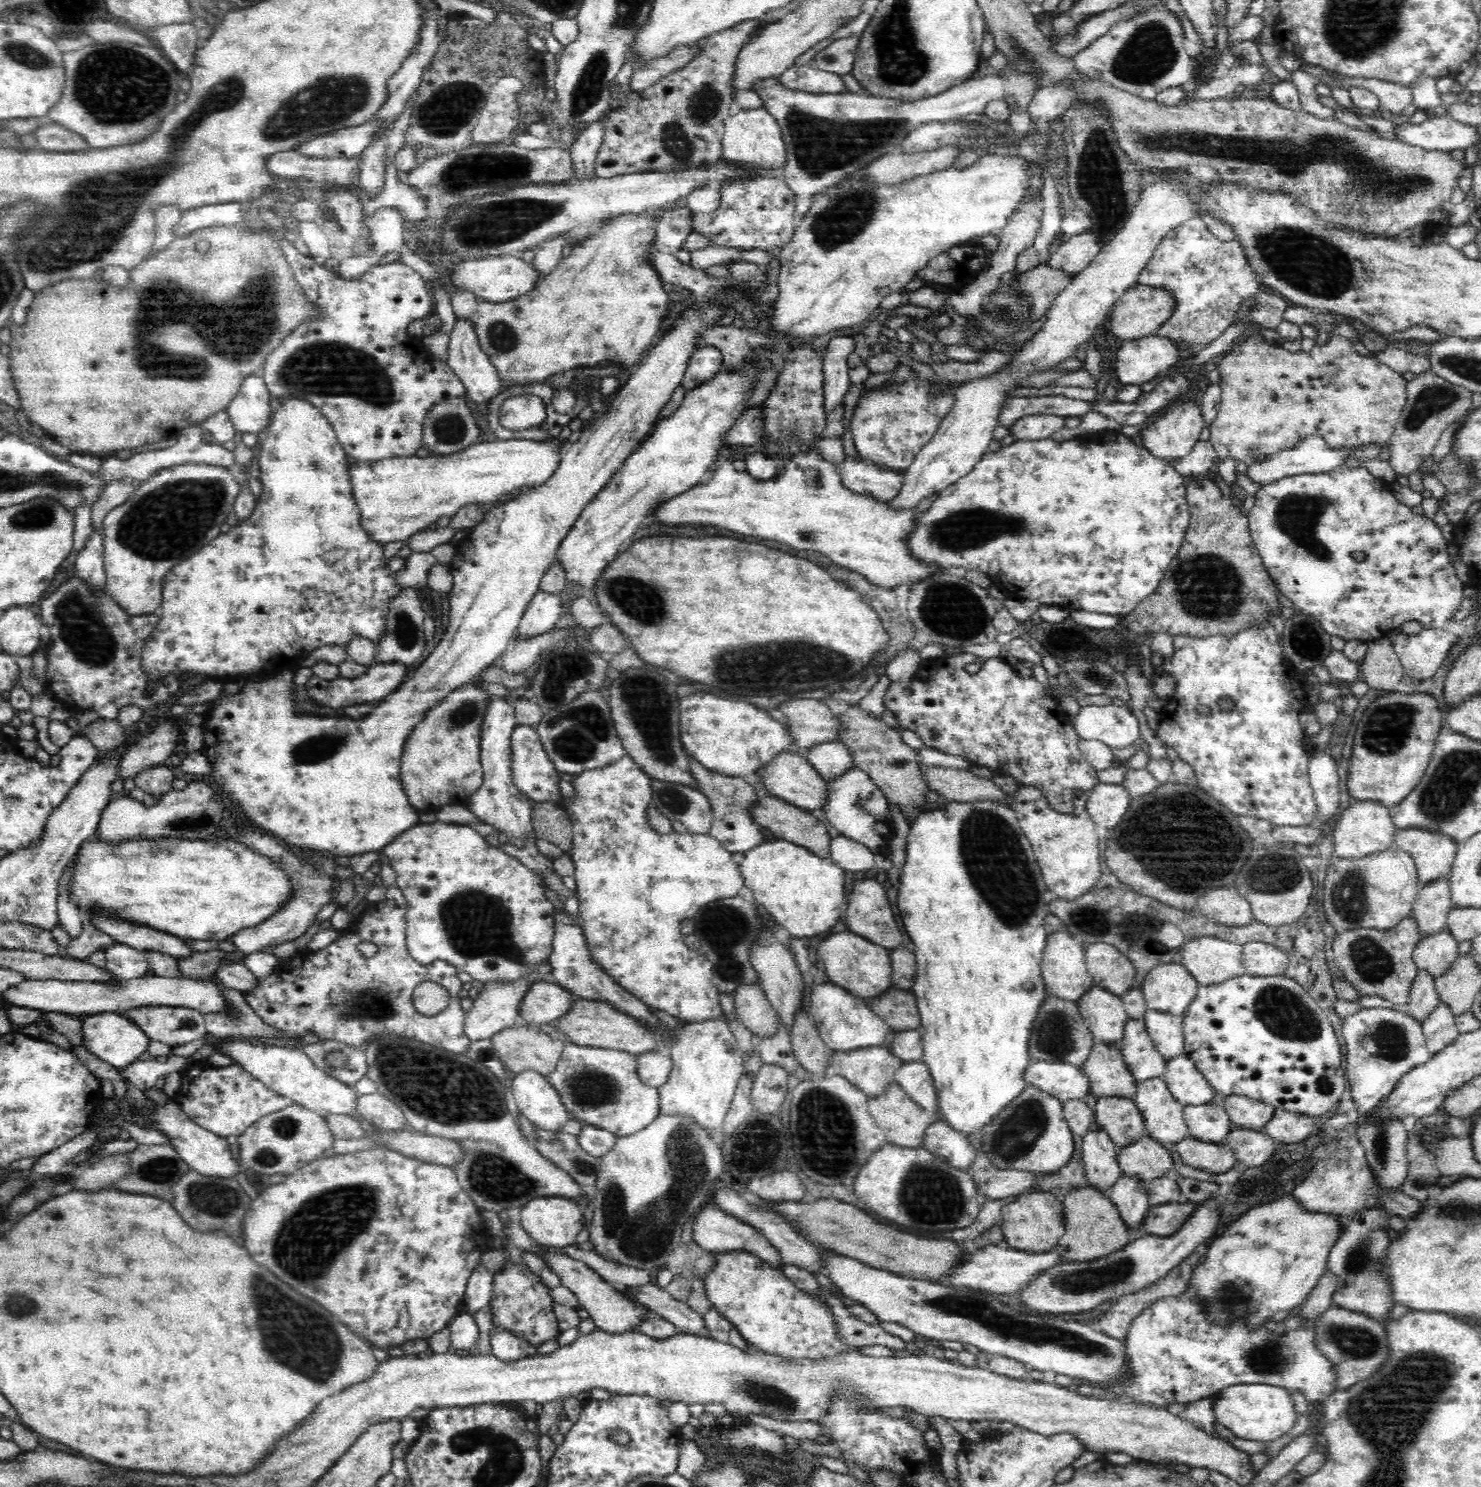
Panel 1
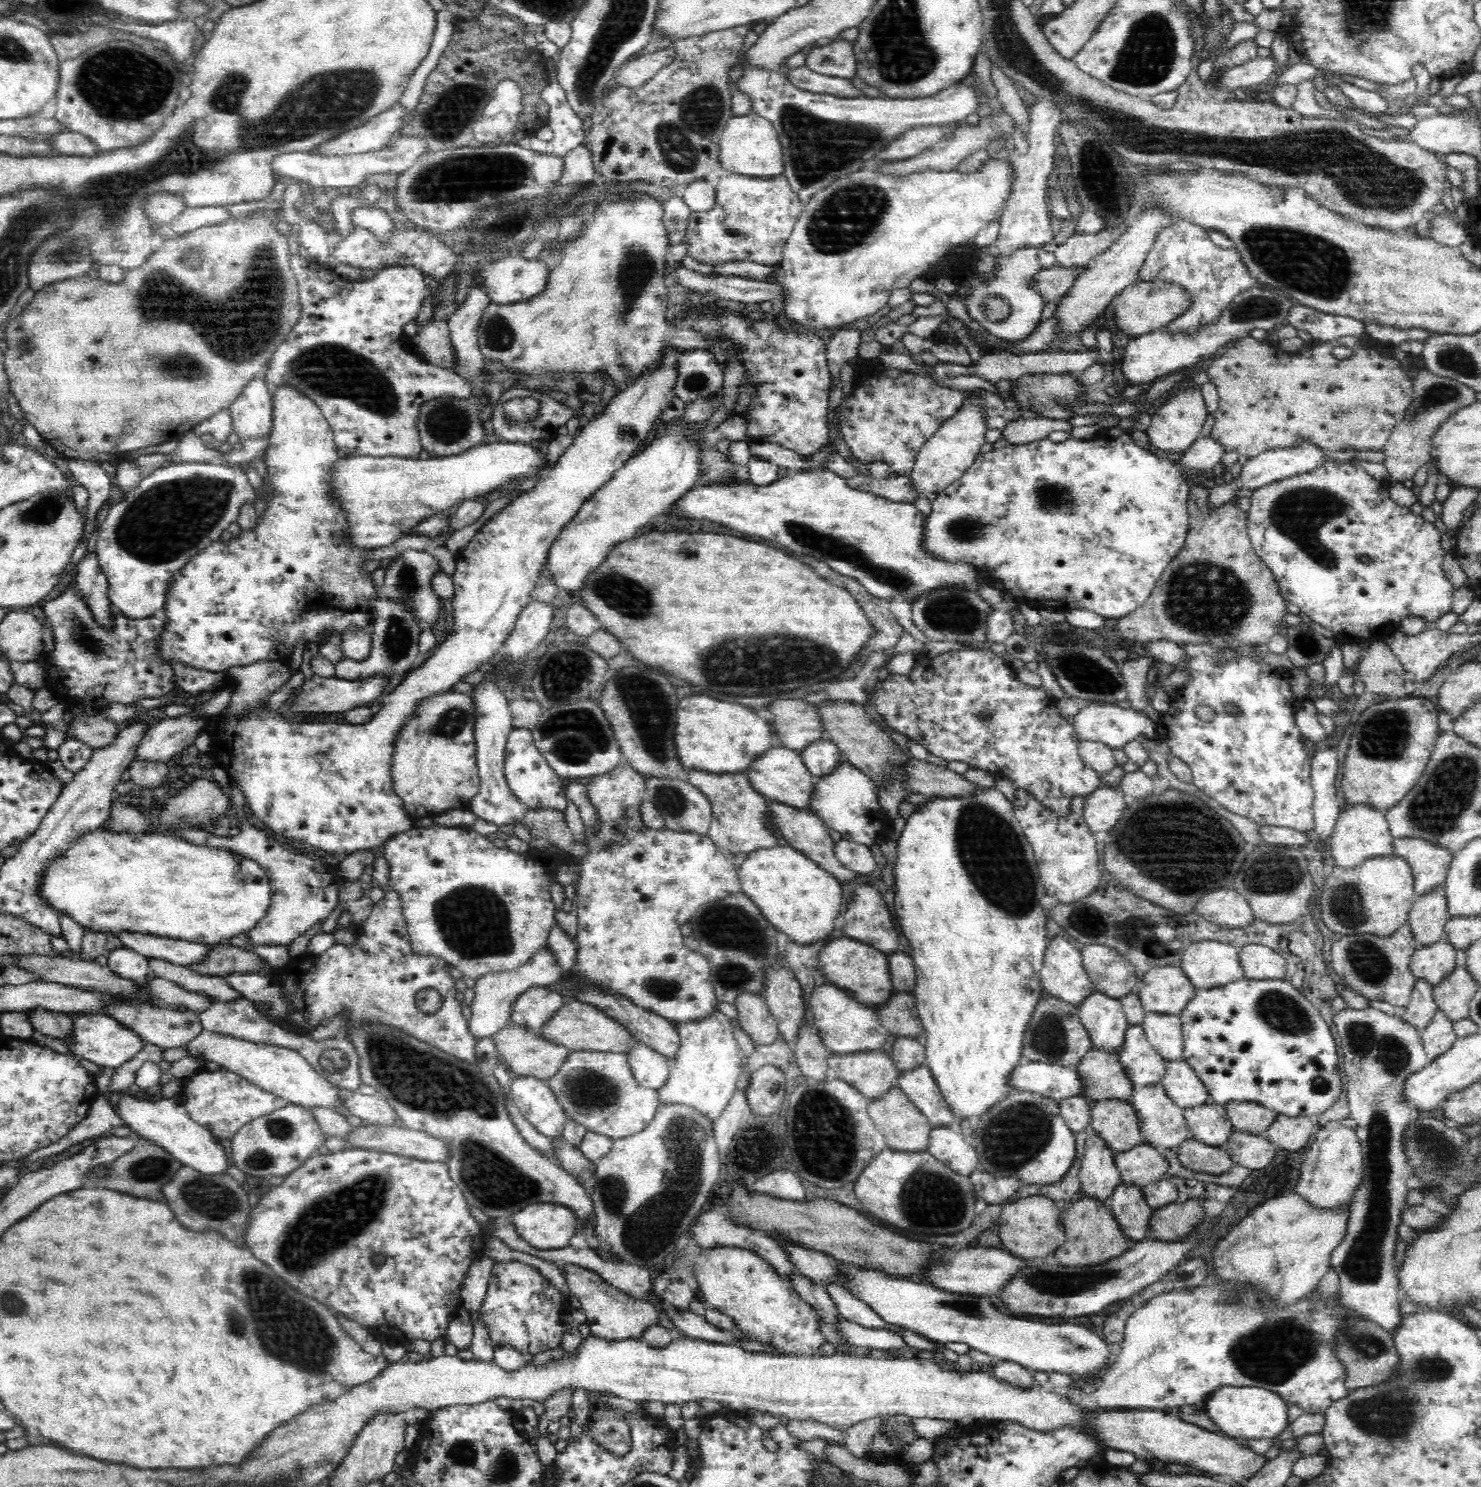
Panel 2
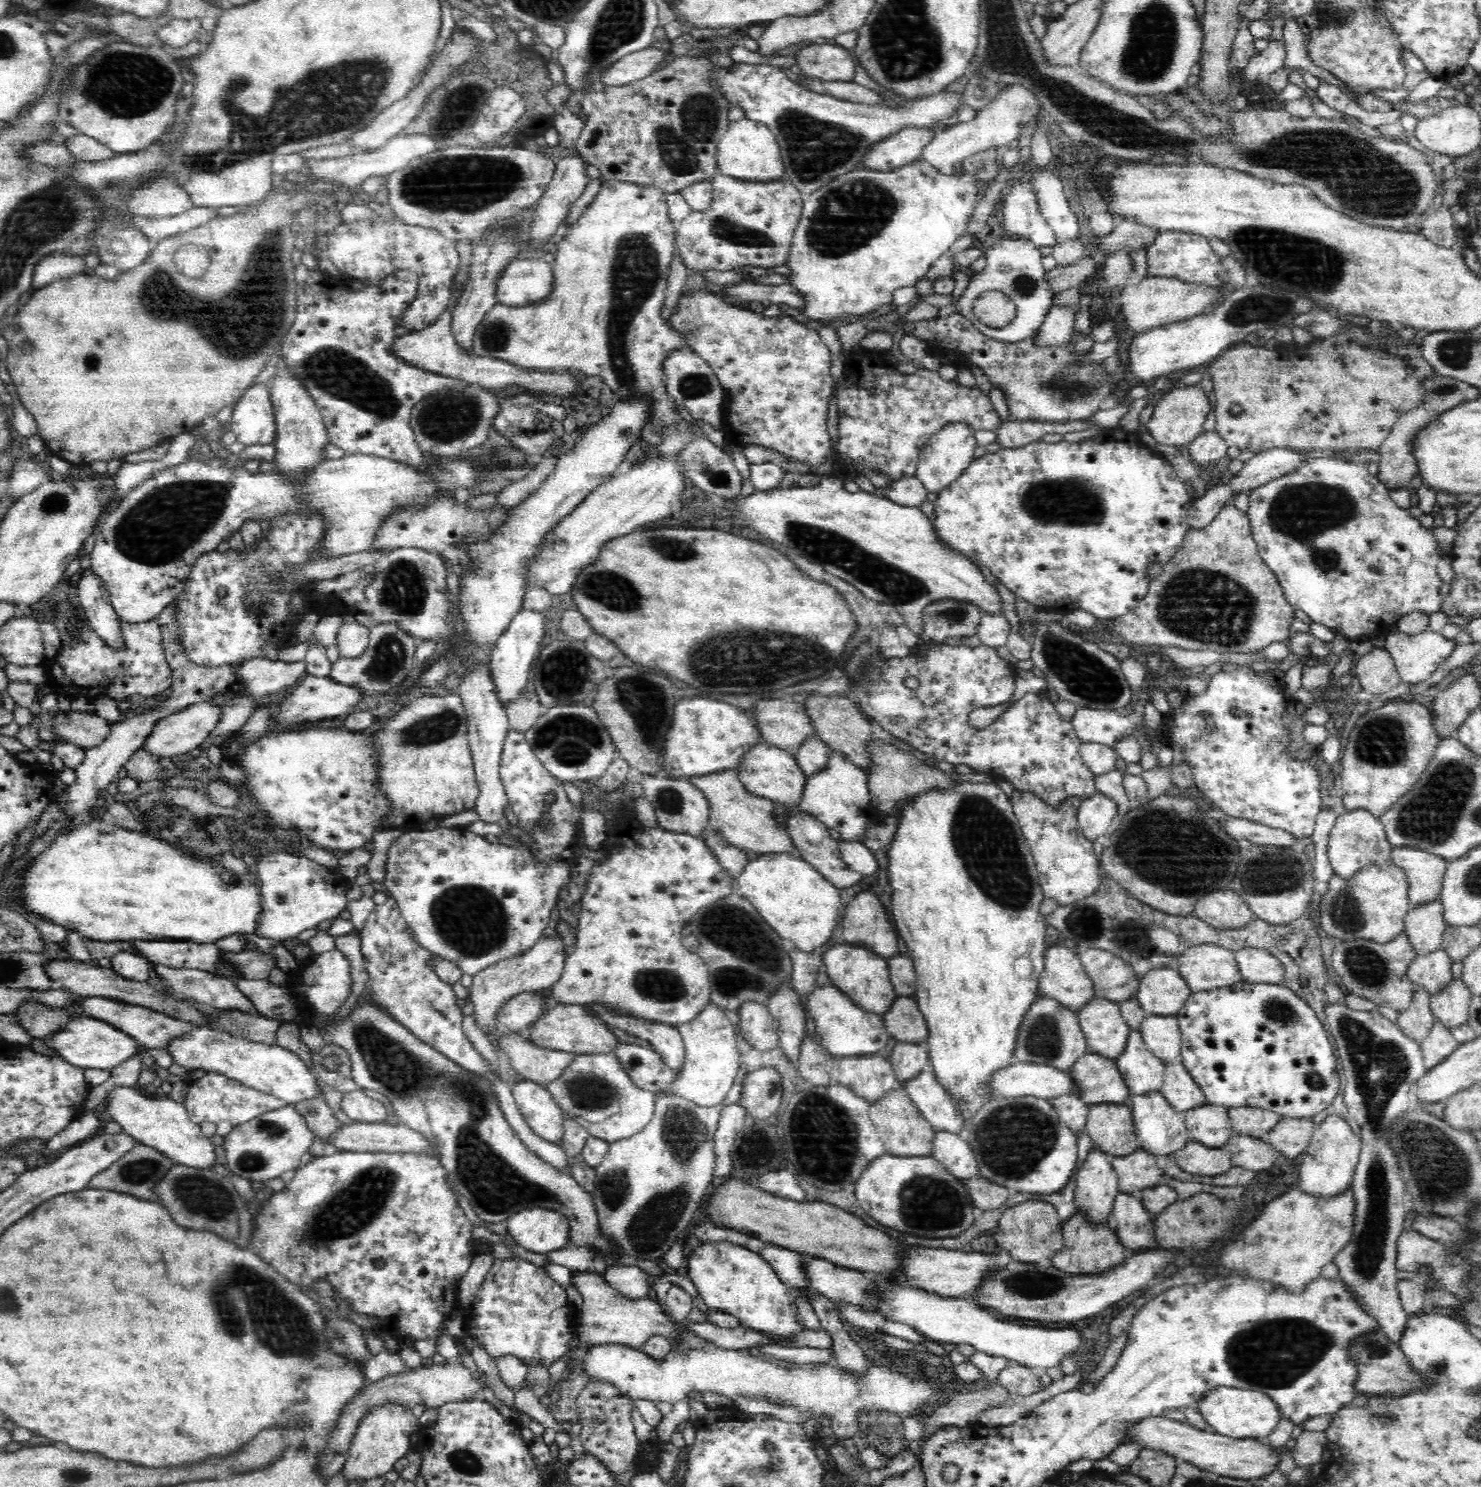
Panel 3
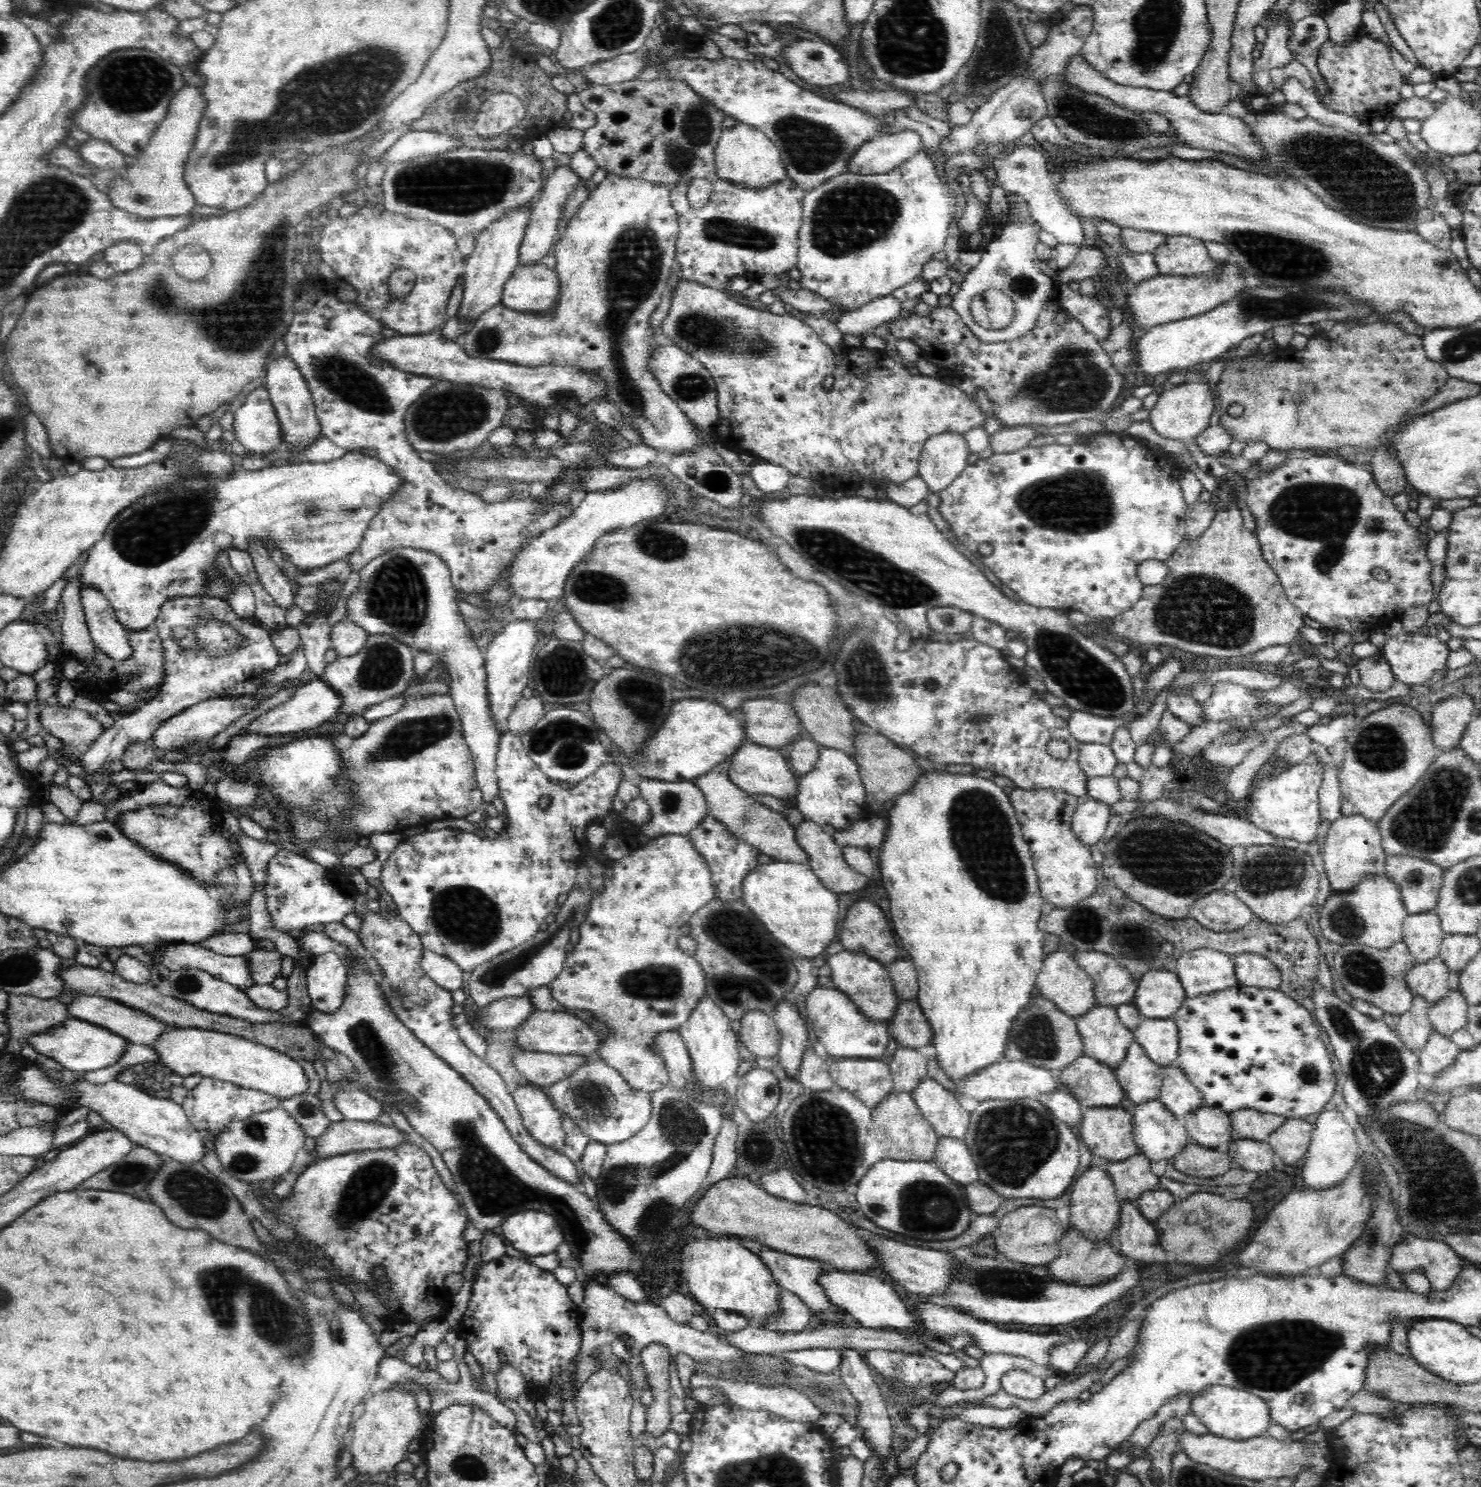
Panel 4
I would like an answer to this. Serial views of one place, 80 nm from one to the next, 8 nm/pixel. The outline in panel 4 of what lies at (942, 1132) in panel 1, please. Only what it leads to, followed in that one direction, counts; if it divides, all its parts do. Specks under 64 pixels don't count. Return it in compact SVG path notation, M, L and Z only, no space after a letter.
M940 1137L933 1160L956 1183L966 1186L978 1181L977 1164L963 1140Z

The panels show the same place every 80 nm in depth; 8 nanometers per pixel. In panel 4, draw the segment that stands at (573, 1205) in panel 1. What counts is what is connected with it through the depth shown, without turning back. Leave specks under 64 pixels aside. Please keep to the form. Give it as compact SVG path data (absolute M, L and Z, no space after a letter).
M536 1210L514 1213L506 1217L498 1229L514 1249L530 1256L556 1253L564 1240L557 1219Z

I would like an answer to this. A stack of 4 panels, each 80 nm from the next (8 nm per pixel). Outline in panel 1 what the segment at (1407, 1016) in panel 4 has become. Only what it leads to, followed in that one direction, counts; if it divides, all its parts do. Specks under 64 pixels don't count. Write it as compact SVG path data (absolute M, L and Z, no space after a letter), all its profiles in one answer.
M1419 970L1410 989L1409 1010L1411 1018L1424 1022L1433 1010L1441 1004L1434 988L1434 978L1424 970Z

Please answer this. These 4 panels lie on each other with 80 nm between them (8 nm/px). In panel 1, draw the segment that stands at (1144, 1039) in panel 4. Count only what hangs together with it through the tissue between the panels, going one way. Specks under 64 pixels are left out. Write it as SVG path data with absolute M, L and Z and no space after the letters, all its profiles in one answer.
M1147 1009L1143 1019L1151 1042L1163 1057L1186 1055L1183 1015Z

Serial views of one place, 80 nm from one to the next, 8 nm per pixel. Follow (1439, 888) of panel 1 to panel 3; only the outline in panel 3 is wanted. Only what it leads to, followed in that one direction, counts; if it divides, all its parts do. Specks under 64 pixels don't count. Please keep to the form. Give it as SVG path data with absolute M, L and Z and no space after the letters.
M1442 901L1411 907L1405 916L1405 933L1415 954L1426 955L1440 948L1446 921L1442 916Z

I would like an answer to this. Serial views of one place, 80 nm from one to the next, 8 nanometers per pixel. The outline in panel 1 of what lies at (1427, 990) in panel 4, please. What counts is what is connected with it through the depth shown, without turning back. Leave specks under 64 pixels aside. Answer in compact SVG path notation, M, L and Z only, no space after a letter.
M1444 928L1440 933L1417 942L1413 959L1418 970L1424 970L1436 979L1449 970L1458 955L1458 940L1450 929Z

